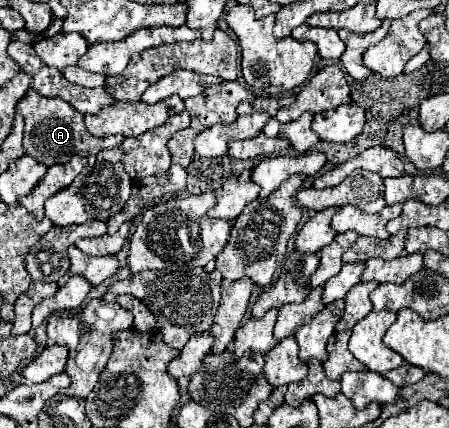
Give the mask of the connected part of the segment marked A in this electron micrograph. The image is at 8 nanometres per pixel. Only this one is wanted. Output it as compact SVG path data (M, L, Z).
M28 89L28 93L18 101L16 111L26 119L24 127L24 151L44 163L46 167L56 163L66 163L72 155L96 155L102 149L112 149L122 143L122 135L110 135L110 137L94 137L86 131L84 115L74 111L72 105L64 103L56 97L44 97L36 93L34 89Z

